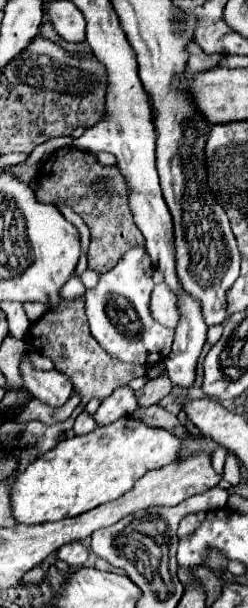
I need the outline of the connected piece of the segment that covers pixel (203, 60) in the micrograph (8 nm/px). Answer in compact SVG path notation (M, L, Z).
M190 43L190 45L188 45L188 51L190 51L190 59L188 59L188 71L190 71L190 73L210 71L210 69L214 69L214 67L220 63L220 59L226 57L224 53L208 55L208 53L204 53L196 43Z

